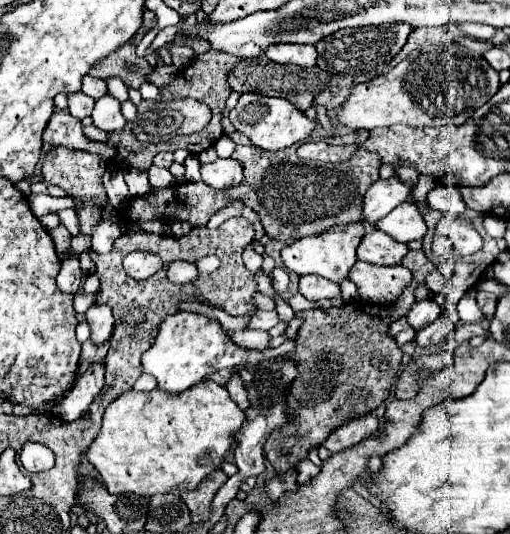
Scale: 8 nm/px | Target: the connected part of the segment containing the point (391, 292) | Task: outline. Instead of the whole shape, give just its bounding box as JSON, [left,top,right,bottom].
[348,261,414,307]

